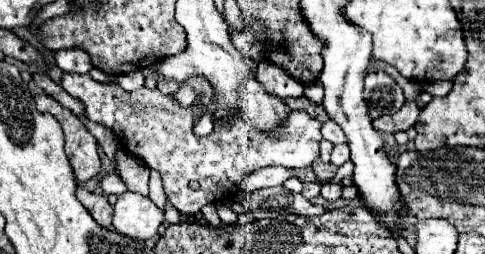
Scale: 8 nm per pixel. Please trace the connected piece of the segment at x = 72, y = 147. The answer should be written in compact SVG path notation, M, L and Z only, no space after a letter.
M48 94L36 96L36 108L40 112L50 112L60 122L66 136L66 154L74 168L76 180L86 182L100 174L102 162L98 154L98 144L96 138L86 130L84 122L80 122L74 112L68 112L68 108L56 104L56 100L52 100L52 96Z

